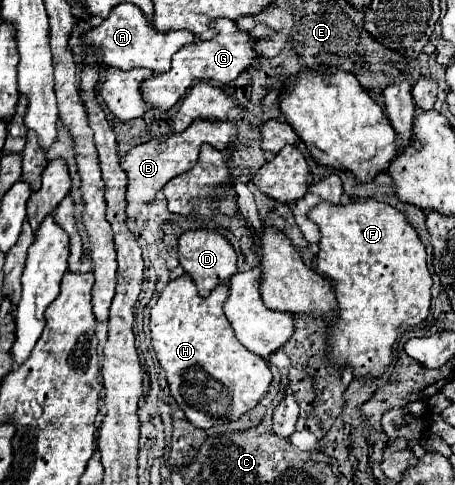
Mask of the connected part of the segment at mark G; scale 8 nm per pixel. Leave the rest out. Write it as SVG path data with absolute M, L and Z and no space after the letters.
M226 18L214 22L214 28L218 30L216 38L208 42L196 42L194 46L184 46L174 54L174 64L170 72L156 74L154 78L146 80L146 86L142 86L142 94L150 106L170 110L180 98L186 96L192 84L200 80L212 80L220 86L230 86L242 72L246 72L254 64L254 58L258 56L254 48L256 40L248 32L238 30L236 22Z

